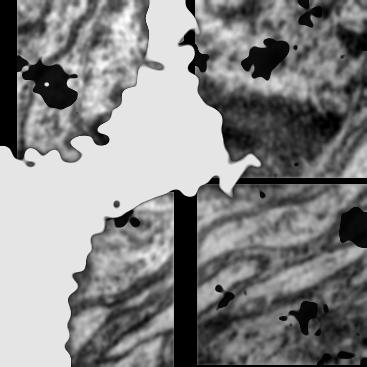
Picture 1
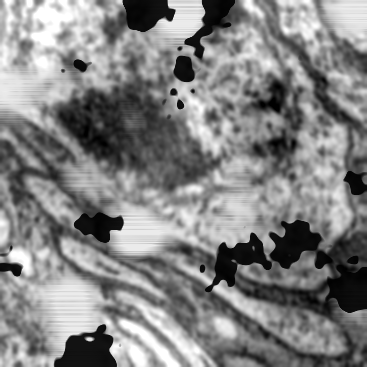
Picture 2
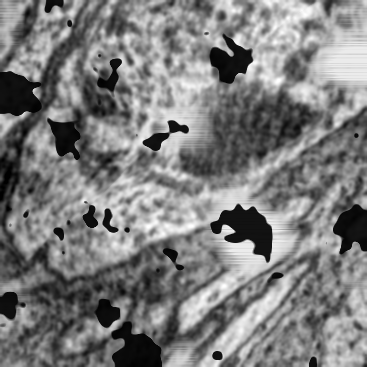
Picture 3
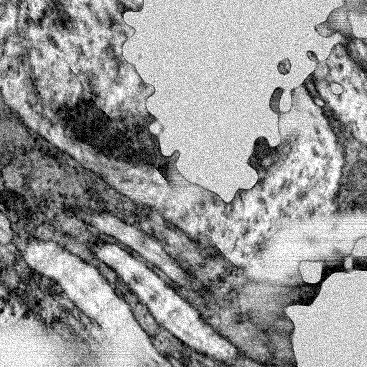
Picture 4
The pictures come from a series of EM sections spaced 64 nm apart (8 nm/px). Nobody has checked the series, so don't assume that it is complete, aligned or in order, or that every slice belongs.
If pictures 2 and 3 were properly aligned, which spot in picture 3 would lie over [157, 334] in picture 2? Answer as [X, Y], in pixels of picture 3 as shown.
[218, 340]

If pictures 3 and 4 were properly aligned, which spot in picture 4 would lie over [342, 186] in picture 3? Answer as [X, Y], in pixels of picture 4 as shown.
[17, 186]

